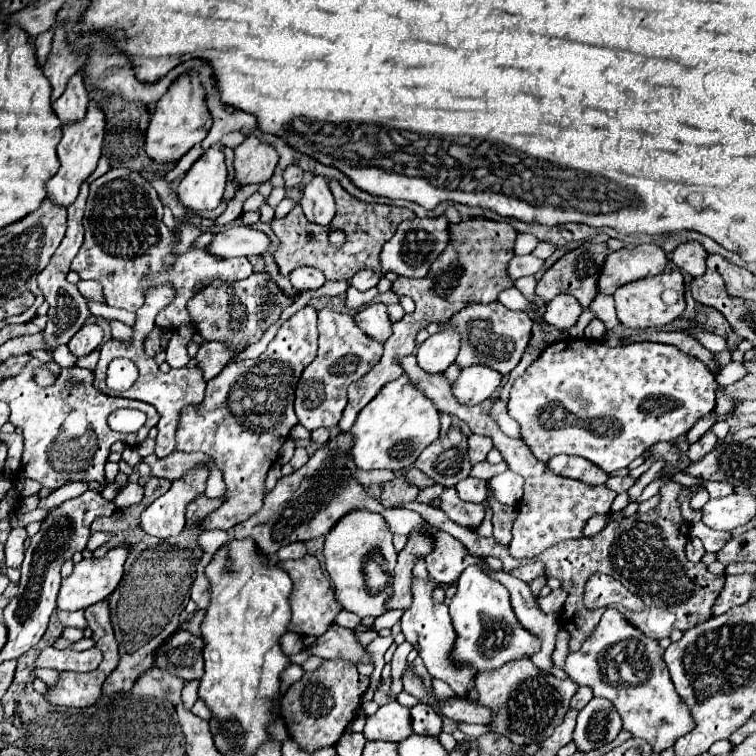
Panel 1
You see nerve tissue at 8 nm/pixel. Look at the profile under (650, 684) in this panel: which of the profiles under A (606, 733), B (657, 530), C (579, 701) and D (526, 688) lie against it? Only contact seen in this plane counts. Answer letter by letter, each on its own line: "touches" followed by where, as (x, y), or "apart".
A: touches (613, 707)
B: touches (639, 629)
C: touches (590, 689)
D: touches (573, 681)

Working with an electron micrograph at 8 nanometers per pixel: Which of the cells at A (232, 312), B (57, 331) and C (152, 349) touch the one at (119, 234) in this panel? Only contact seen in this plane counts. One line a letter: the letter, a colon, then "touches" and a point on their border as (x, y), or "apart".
A: touches (204, 288)
B: touches (82, 226)
C: touches (164, 328)

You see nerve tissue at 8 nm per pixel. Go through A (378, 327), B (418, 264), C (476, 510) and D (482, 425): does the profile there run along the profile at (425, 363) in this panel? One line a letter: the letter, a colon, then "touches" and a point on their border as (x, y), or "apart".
A: apart
B: apart
C: apart
D: touches (424, 370)

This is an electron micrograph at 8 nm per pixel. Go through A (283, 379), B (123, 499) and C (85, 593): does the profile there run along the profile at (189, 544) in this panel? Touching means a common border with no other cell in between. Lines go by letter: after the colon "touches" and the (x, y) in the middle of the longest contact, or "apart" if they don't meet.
A: touches (212, 512)
B: touches (136, 503)
C: touches (123, 564)

